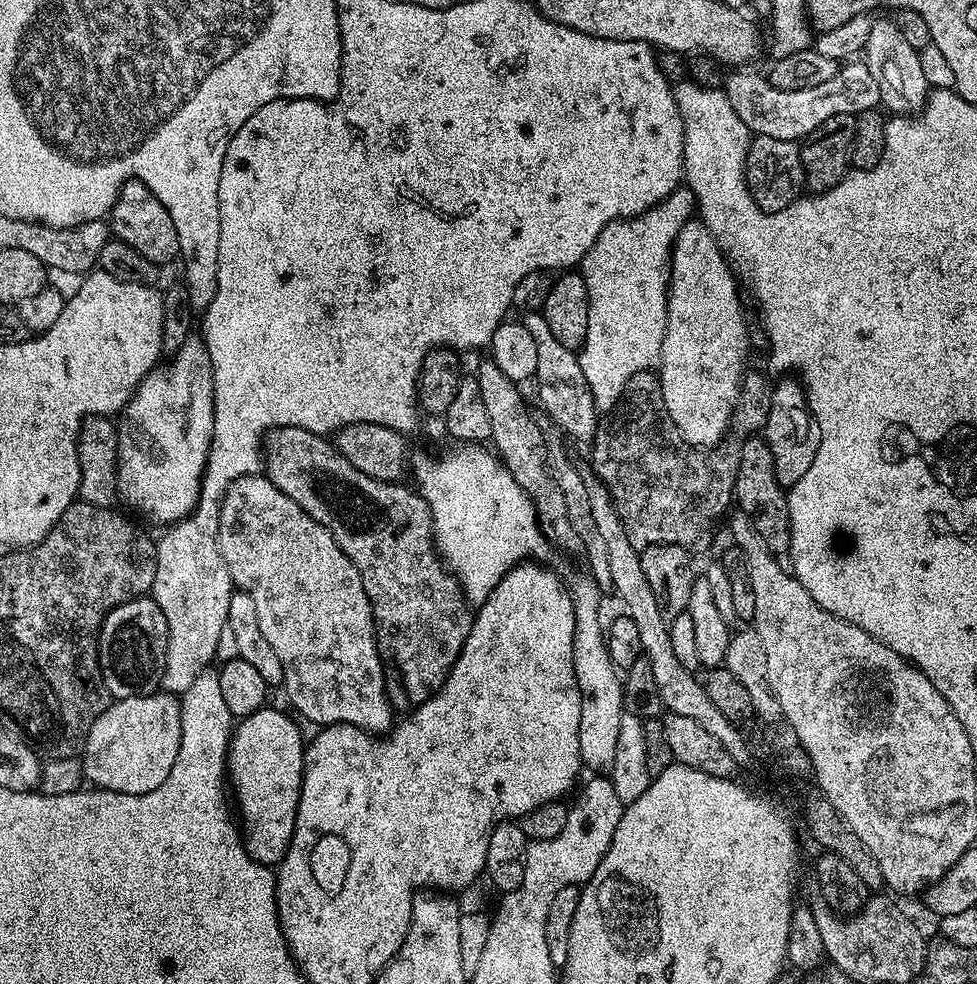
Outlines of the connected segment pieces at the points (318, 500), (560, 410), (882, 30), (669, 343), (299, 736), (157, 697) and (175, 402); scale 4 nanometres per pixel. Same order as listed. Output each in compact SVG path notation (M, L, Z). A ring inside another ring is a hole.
M294 426L274 428L265 435L262 441L262 468L271 484L278 486L278 490L282 490L282 494L294 498L294 502L298 502L298 506L302 506L302 510L306 510L306 514L310 514L310 518L314 518L314 522L318 522L327 530L334 538L334 542L338 542L338 546L346 554L346 558L350 558L350 562L354 562L354 566L360 571L362 586L366 590L366 598L370 598L372 617L376 619L376 645L385 666L384 689L388 691L388 700L391 702L393 709L397 713L407 714L413 708L421 708L446 682L448 672L454 666L454 662L470 634L474 612L470 607L468 597L460 588L460 583L448 571L447 564L441 560L440 553L436 550L436 537L432 535L430 506L422 499L419 491L413 490L411 487L409 487L410 489L403 488L405 485L400 482L375 480L366 474L362 474L362 470L354 470L354 466L350 466L350 462L346 462L346 458L342 458L342 454L337 452L329 441L327 444L324 440L327 439L323 435L305 428L295 428Z
M543 311L523 313L522 322L526 330L530 330L538 350L538 370L534 385L540 391L540 404L545 414L574 439L591 441L596 435L598 413L592 391L586 382L586 374L582 374L579 355L573 349L562 346L558 338L554 338Z
M873 19L862 60L868 65L870 74L874 74L874 82L878 82L880 91L880 104L889 113L912 116L923 109L930 89L926 82L926 74L922 74L920 54L914 46L910 46L910 42L906 42L906 38L902 38L902 34L898 34L895 19Z
M693 218L686 221L682 230L678 230L678 238L672 247L672 263L668 270L666 334L662 338L658 379L666 410L680 436L687 444L705 450L713 445L724 427L724 420L736 395L736 382L748 360L748 324L744 321L740 292L736 289L736 280L731 271L729 261L703 220Z
M265 706L243 717L228 742L226 776L240 807L244 849L260 864L278 866L294 834L300 787L304 777L306 736L284 712Z
M157 690L151 692L149 696L135 696L129 700L113 699L112 703L108 705L108 709L94 722L94 726L90 726L90 734L85 738L82 749L82 776L89 785L97 788L109 788L112 792L122 794L146 794L158 790L158 786L162 786L162 782L166 782L166 778L170 778L170 770L174 770L174 762L178 758L178 750L182 742L182 710L179 699L164 691Z
M190 338L169 360L172 361L168 365L165 363L157 366L142 378L119 417L116 434L116 487L119 499L125 500L134 511L157 520L163 526L185 520L194 510L200 497L200 487L214 434L214 378L210 354L203 339Z

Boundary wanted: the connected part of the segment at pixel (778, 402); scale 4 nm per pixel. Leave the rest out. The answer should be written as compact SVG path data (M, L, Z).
M784 378L772 389L772 401L770 402L770 414L764 423L765 432L763 440L772 443L772 453L776 459L776 472L780 472L780 480L786 489L793 488L810 470L814 462L814 454L818 454L818 442L820 431L818 422L812 416L808 408L808 399L804 397L804 385L796 378Z

